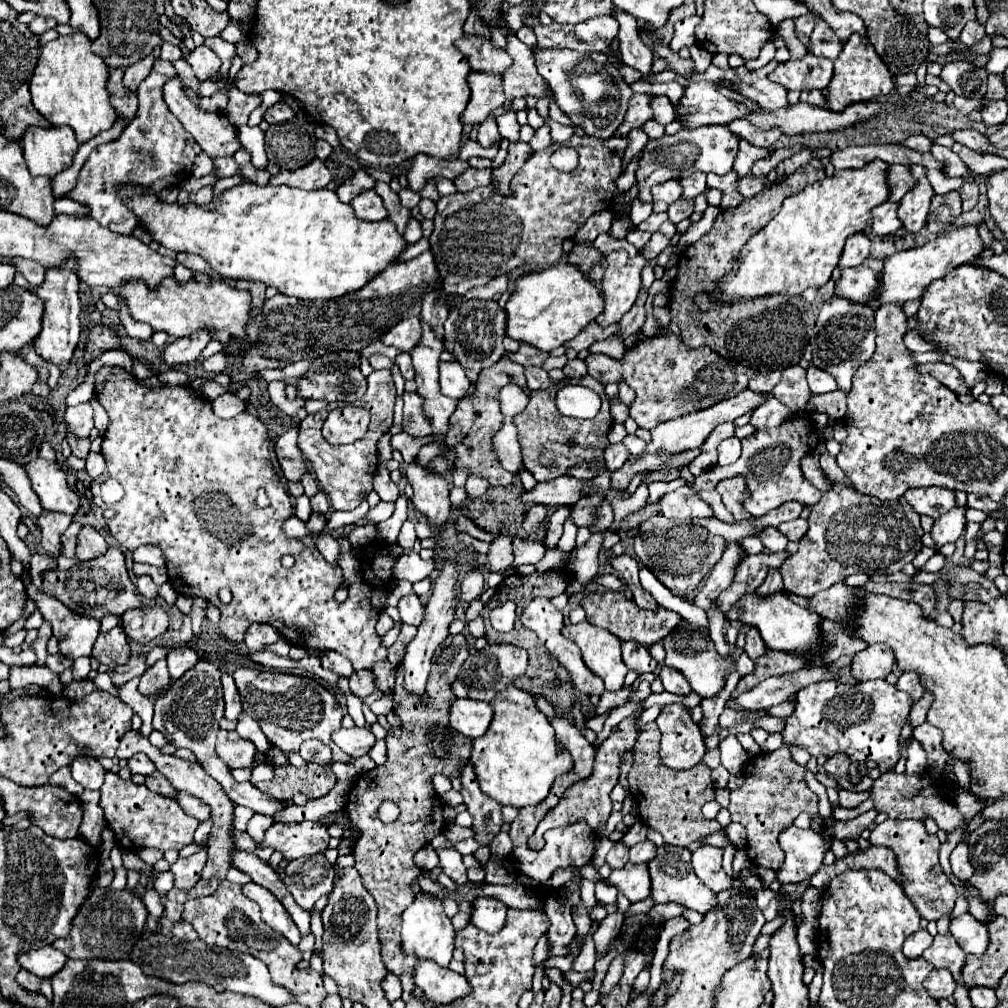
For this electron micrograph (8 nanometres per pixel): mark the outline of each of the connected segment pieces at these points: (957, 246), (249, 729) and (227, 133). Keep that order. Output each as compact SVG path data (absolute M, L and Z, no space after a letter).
M964 226L964 228L952 228L950 232L926 242L920 248L912 248L906 252L896 252L884 260L884 272L878 286L878 296L870 300L870 308L878 310L882 302L908 302L922 296L922 292L938 278L944 278L950 270L954 270L960 264L972 262L984 248L984 242L978 236L976 226Z
M240 714L240 718L238 718L238 728L236 728L236 732L242 736L242 738L248 738L248 740L252 740L254 744L256 744L256 750L260 752L260 754L266 754L268 750L270 750L270 742L268 742L268 738L264 736L264 732L260 730L260 726L258 726L258 722L254 720L254 718L250 718L248 714Z
M178 78L166 82L164 86L164 102L166 106L180 118L182 126L196 138L196 142L202 146L202 150L210 156L210 158L220 158L220 156L234 156L234 152L240 148L240 140L238 140L238 130L228 122L228 118L220 112L204 112L200 108L196 108L184 94L182 90L182 82Z

